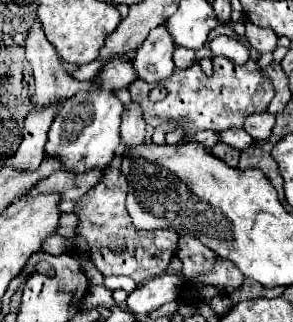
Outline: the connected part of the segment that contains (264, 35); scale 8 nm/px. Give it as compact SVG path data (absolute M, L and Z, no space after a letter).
M247 22L245 28L247 28L245 36L247 36L247 40L249 40L251 46L255 46L261 54L273 52L273 48L275 48L275 44L277 44L277 34L275 34L273 30L269 30L269 28L259 28L259 26L251 24L251 22Z

